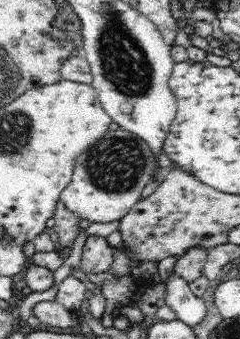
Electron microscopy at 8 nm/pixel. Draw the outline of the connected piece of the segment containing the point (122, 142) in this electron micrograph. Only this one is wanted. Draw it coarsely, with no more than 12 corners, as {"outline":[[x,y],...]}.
{"outline":[[109,130],[75,161],[60,201],[90,223],[142,199],[157,156]]}

